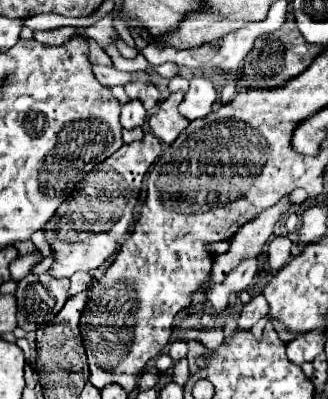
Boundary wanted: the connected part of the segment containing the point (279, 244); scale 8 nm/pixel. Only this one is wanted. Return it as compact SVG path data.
M274 238L268 244L268 264L272 270L280 270L282 266L288 264L290 248L292 248L290 238Z

